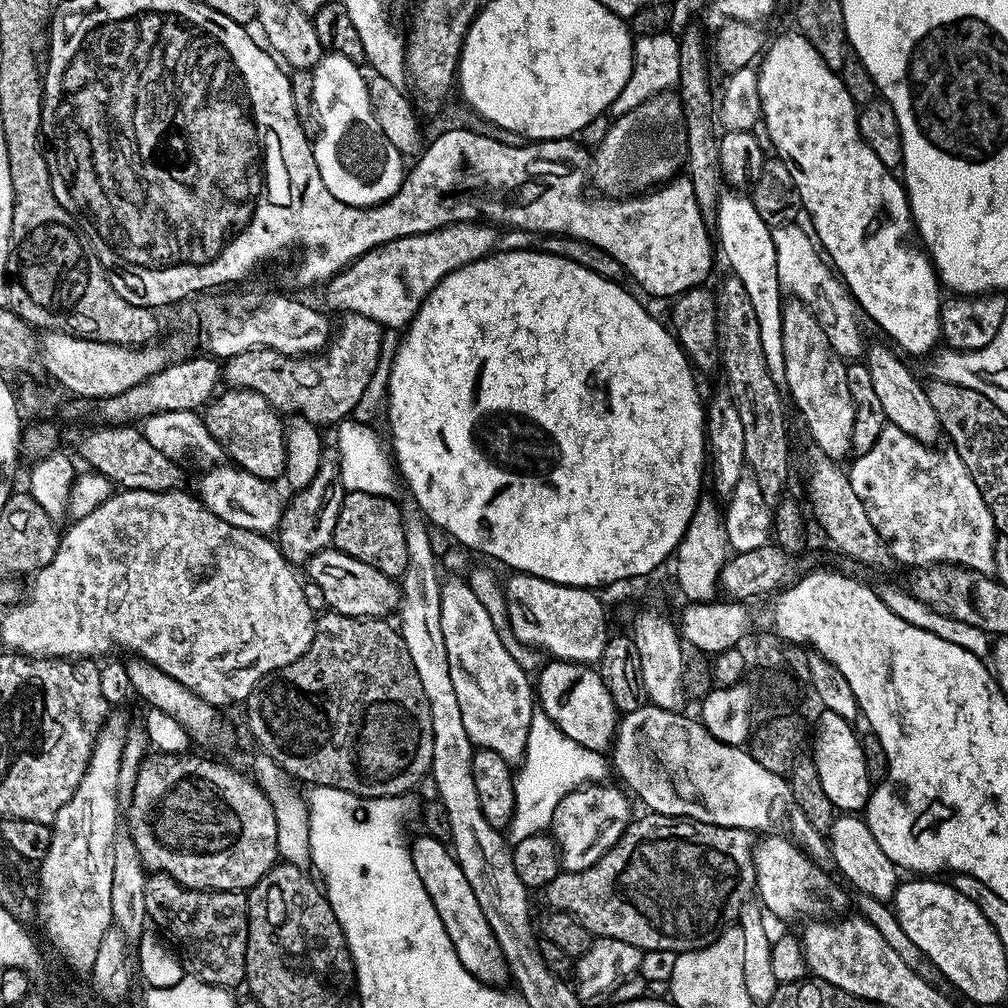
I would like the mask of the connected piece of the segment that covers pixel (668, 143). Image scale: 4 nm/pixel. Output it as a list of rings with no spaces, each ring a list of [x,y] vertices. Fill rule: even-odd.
[[[665,90],[648,96],[641,104],[624,112],[604,132],[596,152],[594,148],[594,180],[601,184],[603,195],[609,198],[627,198],[643,194],[675,177],[685,167],[686,130],[679,95]]]

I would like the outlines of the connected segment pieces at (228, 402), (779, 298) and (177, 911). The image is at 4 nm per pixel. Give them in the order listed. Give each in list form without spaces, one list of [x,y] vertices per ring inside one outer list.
[[[242,388],[221,391],[203,409],[206,430],[219,442],[223,455],[233,465],[266,481],[276,482],[283,477],[286,466],[286,424],[281,413],[268,405],[266,398],[257,392]]]
[[[724,192],[718,197],[714,234],[716,242],[733,274],[744,286],[758,319],[760,340],[767,368],[775,378],[785,374],[785,354],[782,350],[781,310],[784,292],[777,272],[777,250],[772,228],[754,206],[749,195],[740,192]]]
[[[153,872],[145,882],[145,896],[147,919],[152,924],[156,923],[165,937],[169,936],[167,939],[171,947],[176,949],[180,961],[184,963],[187,975],[229,990],[236,990],[239,984],[241,987],[245,983],[244,959],[248,945],[248,897],[244,892],[207,892],[183,888],[178,882],[174,882],[174,878],[170,878],[164,872]]]

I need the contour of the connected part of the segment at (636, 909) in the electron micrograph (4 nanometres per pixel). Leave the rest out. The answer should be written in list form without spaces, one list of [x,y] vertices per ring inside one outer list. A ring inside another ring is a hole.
[[[648,812],[643,815],[638,818],[636,816],[629,823],[624,833],[601,854],[598,862],[594,862],[586,870],[578,870],[577,872],[562,870],[550,883],[545,885],[542,889],[542,895],[544,895],[545,902],[548,903],[547,907],[554,912],[570,914],[570,918],[582,922],[584,929],[591,932],[593,937],[618,938],[618,942],[626,942],[648,954],[651,954],[651,952],[679,954],[681,952],[692,952],[695,948],[704,948],[739,917],[740,908],[744,901],[753,895],[756,886],[756,867],[752,861],[753,833],[744,828],[727,828],[726,826],[714,826],[697,820],[685,820],[683,816],[663,816],[657,812]]]

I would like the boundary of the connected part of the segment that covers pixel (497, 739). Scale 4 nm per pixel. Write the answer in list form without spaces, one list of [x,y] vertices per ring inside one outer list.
[[[458,574],[447,575],[440,585],[440,627],[448,653],[450,679],[457,694],[459,709],[462,712],[462,723],[466,734],[476,748],[494,750],[494,754],[502,754],[509,762],[520,762],[524,759],[524,750],[530,734],[530,718],[534,711],[534,684],[529,673],[518,666],[482,603],[472,592],[465,577]]]

